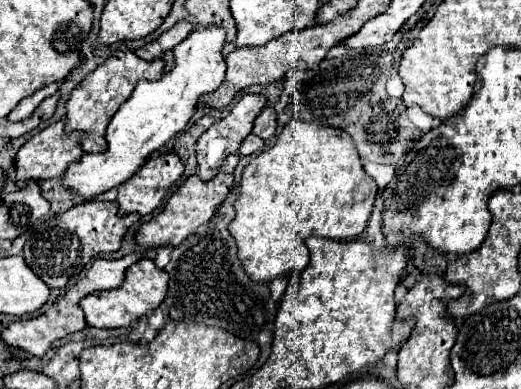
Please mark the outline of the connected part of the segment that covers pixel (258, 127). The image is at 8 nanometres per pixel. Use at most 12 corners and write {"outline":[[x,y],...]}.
{"outline":[[264,107],[252,133],[268,139],[276,133],[276,111]]}

